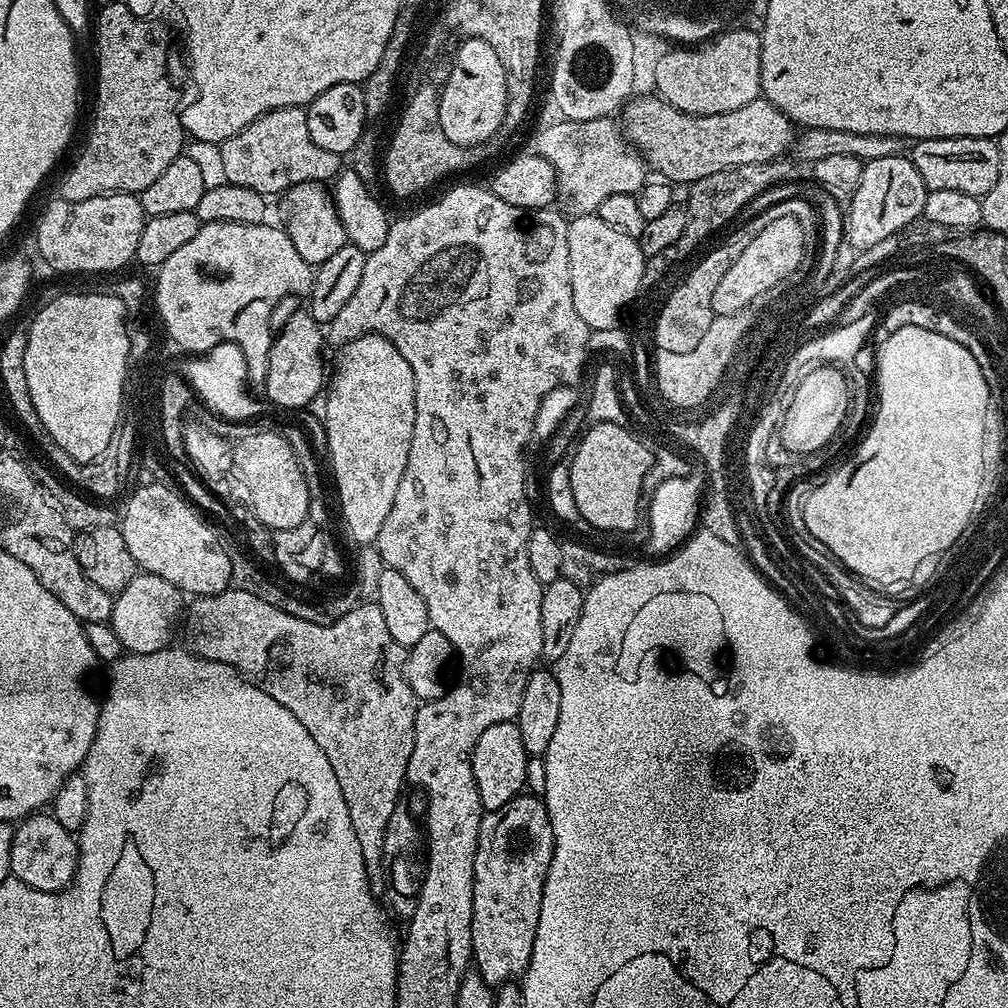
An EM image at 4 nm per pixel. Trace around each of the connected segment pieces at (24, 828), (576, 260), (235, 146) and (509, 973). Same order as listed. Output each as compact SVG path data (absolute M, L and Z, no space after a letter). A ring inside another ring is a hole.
M51 814L25 816L15 825L15 830L14 842L10 846L12 876L26 882L26 886L43 892L63 892L65 888L71 888L72 879L76 877L76 867L80 861L77 837L68 832L66 826L62 826L62 822L58 822Z
M598 215L574 216L568 220L568 233L566 234L566 246L570 250L570 286L574 294L574 310L578 310L578 318L586 322L590 330L605 331L614 327L613 320L617 319L618 311L623 308L624 300L632 296L636 289L636 283L644 284L643 270L646 257L640 248L639 240L630 238L607 222L602 222Z
M279 108L267 112L246 130L234 134L234 138L226 138L226 142L220 145L222 154L222 166L226 170L226 181L236 186L246 186L265 198L276 198L283 194L287 188L298 186L302 182L332 182L342 171L341 153L322 150L310 138L310 126L306 126L307 111L304 108Z
M531 794L515 796L506 806L480 817L478 846L474 854L474 898L472 899L472 959L475 971L489 984L499 986L523 977L528 969L538 918L542 906L542 890L554 854L554 834L550 814L543 799Z

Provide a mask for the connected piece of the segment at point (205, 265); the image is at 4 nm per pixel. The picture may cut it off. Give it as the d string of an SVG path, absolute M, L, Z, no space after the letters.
M242 222L201 224L198 234L194 234L194 238L190 238L190 242L186 242L186 246L181 246L175 254L170 254L170 258L166 258L164 264L159 265L157 272L160 273L157 274L156 281L154 281L154 287L157 288L160 294L160 308L163 309L164 318L168 322L168 327L172 330L172 335L176 336L181 344L188 345L188 348L206 348L223 337L227 337L228 340L235 340L235 342L241 342L245 348L245 364L248 367L247 379L253 385L256 383L256 386L263 385L266 378L268 355L274 339L274 330L270 326L270 310L274 310L274 306L278 306L278 302L282 302L282 298L287 296L307 297L312 290L312 277L314 275L313 265L305 262L302 254L298 254L298 250L294 250L294 242L290 242L290 238L283 227L271 228L270 224L268 222L262 224L243 224Z

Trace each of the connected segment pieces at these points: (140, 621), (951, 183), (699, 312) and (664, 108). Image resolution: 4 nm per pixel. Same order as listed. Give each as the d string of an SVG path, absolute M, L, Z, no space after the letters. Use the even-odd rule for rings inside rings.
M141 571L125 588L115 593L110 623L127 653L157 652L173 643L176 623L179 620L181 623L185 608L185 593L176 588L174 582L166 582L166 578Z
M955 136L937 140L918 140L911 145L910 158L922 174L929 192L962 190L962 194L984 197L998 182L998 146L986 136Z
M763 215L756 216L753 220L745 222L741 228L736 228L727 233L722 242L720 251L716 251L708 258L702 261L700 268L689 276L688 283L683 287L679 286L679 291L675 291L672 300L664 309L664 314L659 320L659 342L664 348L671 348L673 351L681 349L692 349L692 345L696 344L696 340L702 338L702 334L706 334L706 329L710 327L712 321L712 307L710 302L714 298L714 289L718 287L722 274L726 274L726 270L730 270L730 262L734 262L734 258L738 258L738 254L742 254L742 250L746 250L746 246L754 239L754 234L758 234L758 230L762 230L765 217Z
M655 94L640 95L642 96L638 97L639 95L637 95L635 98L629 99L622 108L622 117L624 116L624 120L622 119L622 131L624 133L624 139L627 140L628 143L631 144L632 147L644 157L645 165L647 165L651 171L653 168L654 171L661 172L659 175L663 177L665 181L671 182L676 186L678 186L678 184L682 184L682 186L689 186L690 184L694 183L695 180L705 178L706 175L715 174L720 170L726 170L728 167L742 166L743 163L768 163L771 160L781 159L781 157L787 153L784 151L786 151L787 148L789 151L794 144L794 125L792 121L789 120L786 114L782 114L782 110L778 110L770 103L769 100L763 98L755 100L754 102L746 102L746 106L741 106L739 110L730 110L726 114L691 116L682 110L678 110L674 106L670 106L668 103L666 103L666 101L661 100L660 97Z

